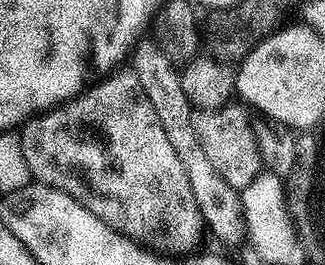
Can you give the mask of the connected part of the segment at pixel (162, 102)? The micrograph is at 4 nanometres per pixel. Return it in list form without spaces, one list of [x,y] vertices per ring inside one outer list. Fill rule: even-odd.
[[[141,39],[130,53],[130,67],[138,74],[138,82],[142,82],[142,90],[146,90],[146,98],[150,98],[150,106],[154,106],[154,114],[158,114],[158,122],[162,122],[162,130],[166,130],[166,139],[178,154],[182,166],[186,170],[186,178],[190,178],[190,190],[194,190],[194,202],[200,211],[203,227],[208,228],[224,244],[236,244],[246,236],[244,211],[240,205],[240,192],[214,170],[206,150],[198,142],[198,134],[194,134],[194,118],[192,103],[182,91],[182,82],[177,65],[171,56],[155,39]]]

